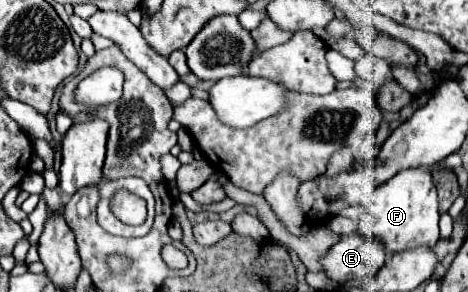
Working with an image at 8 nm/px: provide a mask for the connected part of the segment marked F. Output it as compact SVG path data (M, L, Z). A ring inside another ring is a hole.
M408 168L374 190L372 204L366 208L358 222L356 234L368 238L380 238L386 252L402 252L418 246L436 246L438 242L438 196L430 172L422 168Z

